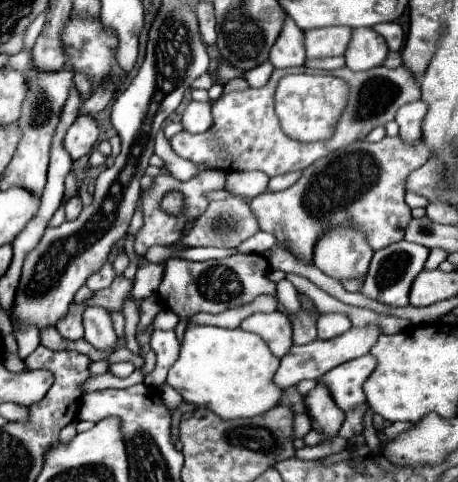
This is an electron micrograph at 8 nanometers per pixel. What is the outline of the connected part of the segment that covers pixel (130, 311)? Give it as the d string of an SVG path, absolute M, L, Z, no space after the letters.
M128 297L122 305L122 313L126 317L126 341L128 341L128 349L138 353L138 341L136 341L136 323L138 323L138 305L132 297Z

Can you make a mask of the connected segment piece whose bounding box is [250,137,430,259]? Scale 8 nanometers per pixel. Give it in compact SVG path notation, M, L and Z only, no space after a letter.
M384 137L378 143L356 141L312 163L290 189L258 195L252 199L250 209L260 229L282 239L292 253L304 259L312 257L318 237L332 225L360 227L368 235L370 247L378 251L404 237L404 229L412 219L404 201L406 175L422 167L428 157L430 151L426 151L422 137L418 143L402 143L402 137Z

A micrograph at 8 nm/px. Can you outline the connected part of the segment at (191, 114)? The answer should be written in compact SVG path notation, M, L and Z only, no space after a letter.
M190 101L184 115L182 115L182 125L186 131L190 133L200 133L206 131L212 123L212 115L210 115L210 107L212 103L200 103L200 101Z

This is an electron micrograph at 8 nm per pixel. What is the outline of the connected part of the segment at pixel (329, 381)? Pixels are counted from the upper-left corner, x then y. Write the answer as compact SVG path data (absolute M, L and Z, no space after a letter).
M362 355L354 361L346 361L346 363L334 367L326 375L322 375L322 379L318 383L330 391L334 403L342 411L350 411L356 405L366 401L362 383L370 377L374 367L376 367L376 359L372 355Z

